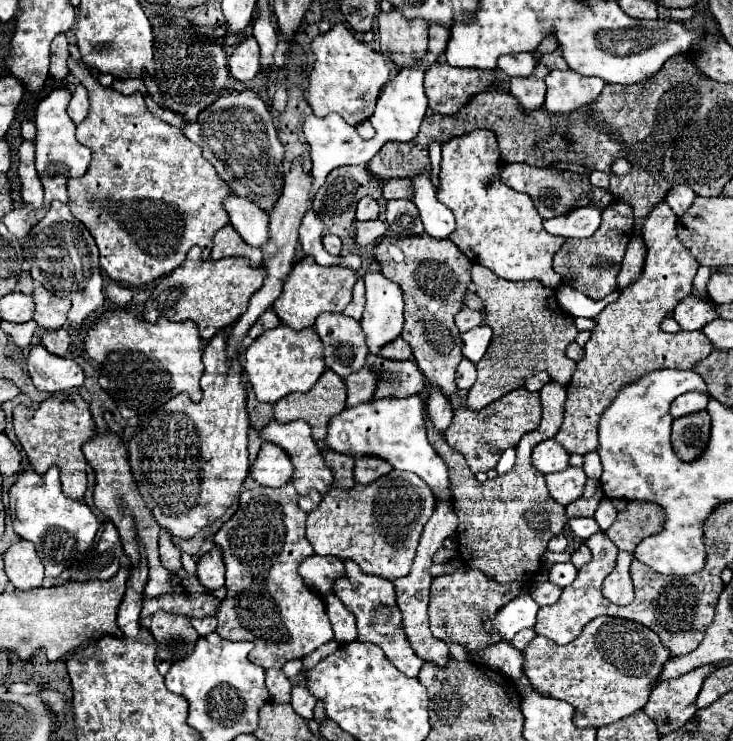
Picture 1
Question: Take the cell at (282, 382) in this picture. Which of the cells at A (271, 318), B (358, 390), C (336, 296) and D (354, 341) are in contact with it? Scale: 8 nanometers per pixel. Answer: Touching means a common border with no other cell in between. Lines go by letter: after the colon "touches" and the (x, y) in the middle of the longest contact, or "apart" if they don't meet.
A: touches (266, 329)
B: apart
C: touches (296, 329)
D: touches (322, 345)

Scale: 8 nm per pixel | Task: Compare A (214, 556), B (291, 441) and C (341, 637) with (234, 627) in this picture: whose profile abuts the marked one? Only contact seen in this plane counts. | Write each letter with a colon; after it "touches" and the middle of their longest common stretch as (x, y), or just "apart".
A: touches (223, 562)
B: touches (295, 487)
C: touches (328, 618)

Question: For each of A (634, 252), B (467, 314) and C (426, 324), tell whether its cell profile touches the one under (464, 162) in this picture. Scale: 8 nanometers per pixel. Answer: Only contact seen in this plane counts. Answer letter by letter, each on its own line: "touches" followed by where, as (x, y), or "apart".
A: apart
B: apart
C: touches (460, 250)

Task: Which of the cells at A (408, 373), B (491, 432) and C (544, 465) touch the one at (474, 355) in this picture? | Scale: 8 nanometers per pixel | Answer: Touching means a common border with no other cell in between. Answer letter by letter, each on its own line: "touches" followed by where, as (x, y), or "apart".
A: apart
B: apart
C: apart

